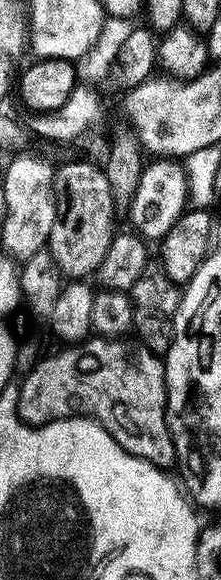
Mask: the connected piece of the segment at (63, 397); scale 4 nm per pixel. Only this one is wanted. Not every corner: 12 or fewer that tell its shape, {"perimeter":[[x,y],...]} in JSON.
{"perimeter":[[91,336],[35,361],[27,426],[93,418],[173,467],[166,368],[137,340]]}

